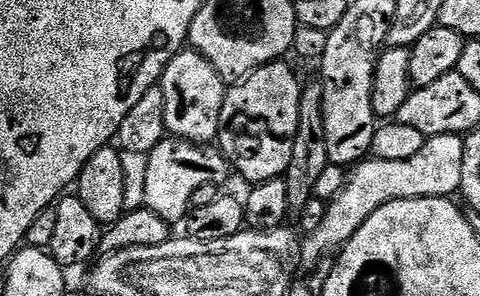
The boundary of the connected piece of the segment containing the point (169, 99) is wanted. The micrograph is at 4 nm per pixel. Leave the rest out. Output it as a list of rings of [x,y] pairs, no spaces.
[[[190,47],[184,48],[165,67],[161,88],[165,95],[165,127],[170,136],[194,141],[196,145],[206,145],[218,138],[221,107],[229,85],[217,75],[217,67],[213,67],[205,55]]]

